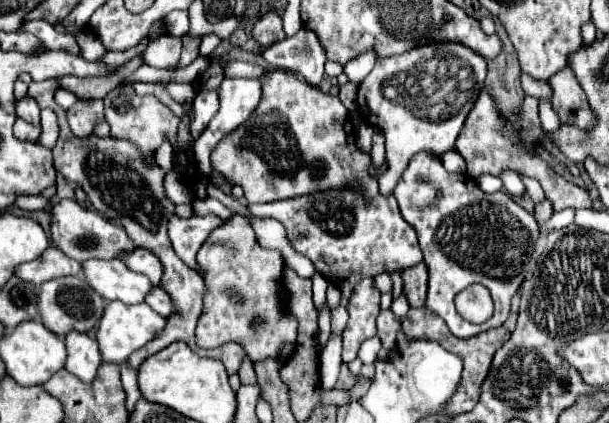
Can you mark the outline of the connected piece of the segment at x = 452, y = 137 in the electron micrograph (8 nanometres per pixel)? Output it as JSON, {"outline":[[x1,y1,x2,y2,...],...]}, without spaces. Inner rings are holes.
{"outline":[[455,42,419,46,401,56,379,58,375,62,375,68,359,84,357,104,361,118,369,126,379,128,385,136,387,170,379,176,379,192,383,196,393,194,393,188,413,154,421,150,433,150,437,154,453,150,459,130,473,108,479,90,485,86,485,76,485,58],[429,94,439,108,437,114,429,114]]}

